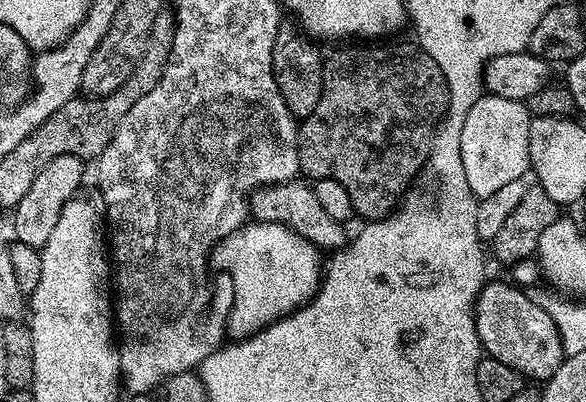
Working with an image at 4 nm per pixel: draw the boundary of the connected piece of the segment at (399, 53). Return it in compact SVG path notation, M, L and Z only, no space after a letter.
M360 42L357 43L360 44L357 48L340 48L337 52L332 52L329 56L327 53L323 57L324 85L322 86L322 96L318 98L318 106L314 106L314 110L309 116L303 117L299 121L298 131L296 133L296 149L298 150L298 158L300 159L300 172L308 178L329 176L338 182L342 182L342 186L346 186L346 194L350 194L353 213L357 217L364 216L363 219L365 221L379 220L381 216L386 216L389 212L393 211L397 207L401 197L409 191L408 183L415 176L419 177L421 175L430 144L426 139L426 132L424 136L424 128L420 124L426 123L427 120L432 120L431 122L439 121L440 117L448 110L448 87L446 86L446 78L438 66L438 62L434 62L434 58L430 58L430 54L426 54L419 43L380 43L384 42Z

